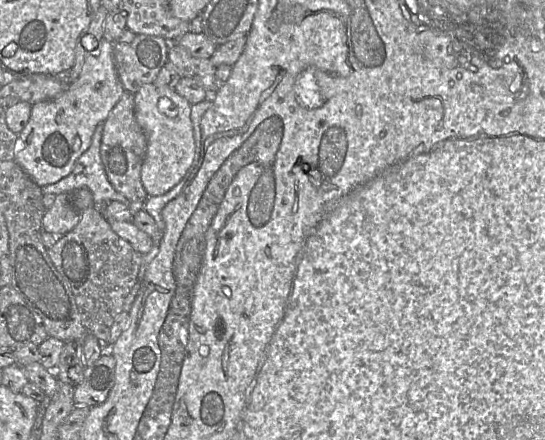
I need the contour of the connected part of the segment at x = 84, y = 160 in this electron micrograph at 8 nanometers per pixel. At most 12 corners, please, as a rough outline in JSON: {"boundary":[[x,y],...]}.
{"boundary":[[104,123],[69,175],[41,187],[44,194],[87,188],[96,206],[119,201],[134,215],[144,202],[128,200],[109,182],[100,156]]}

